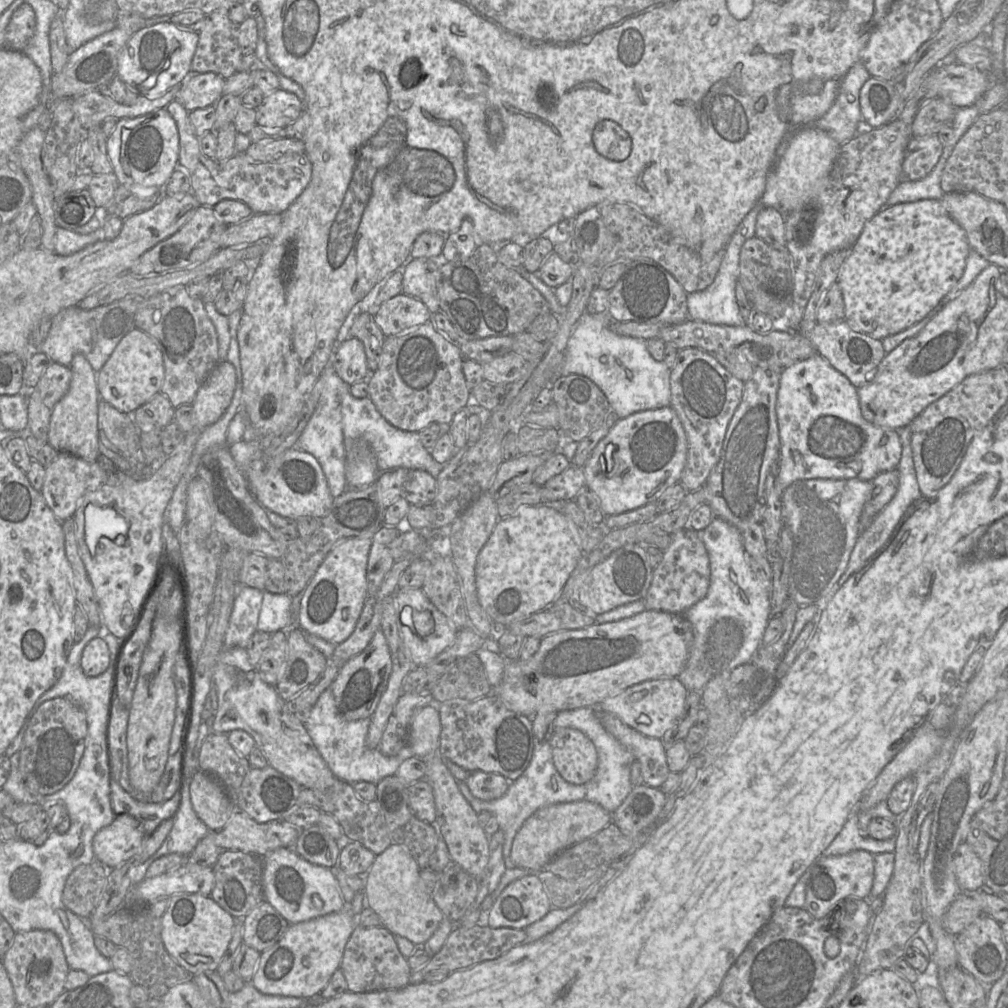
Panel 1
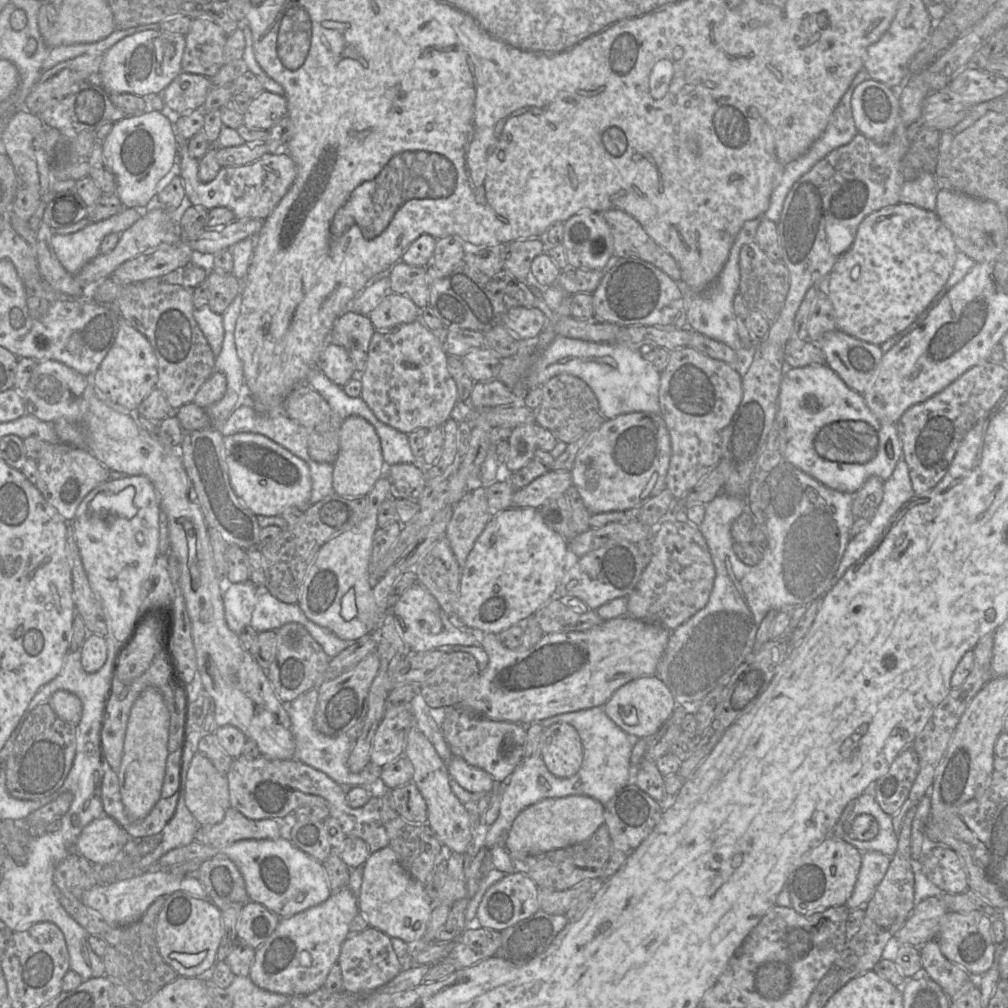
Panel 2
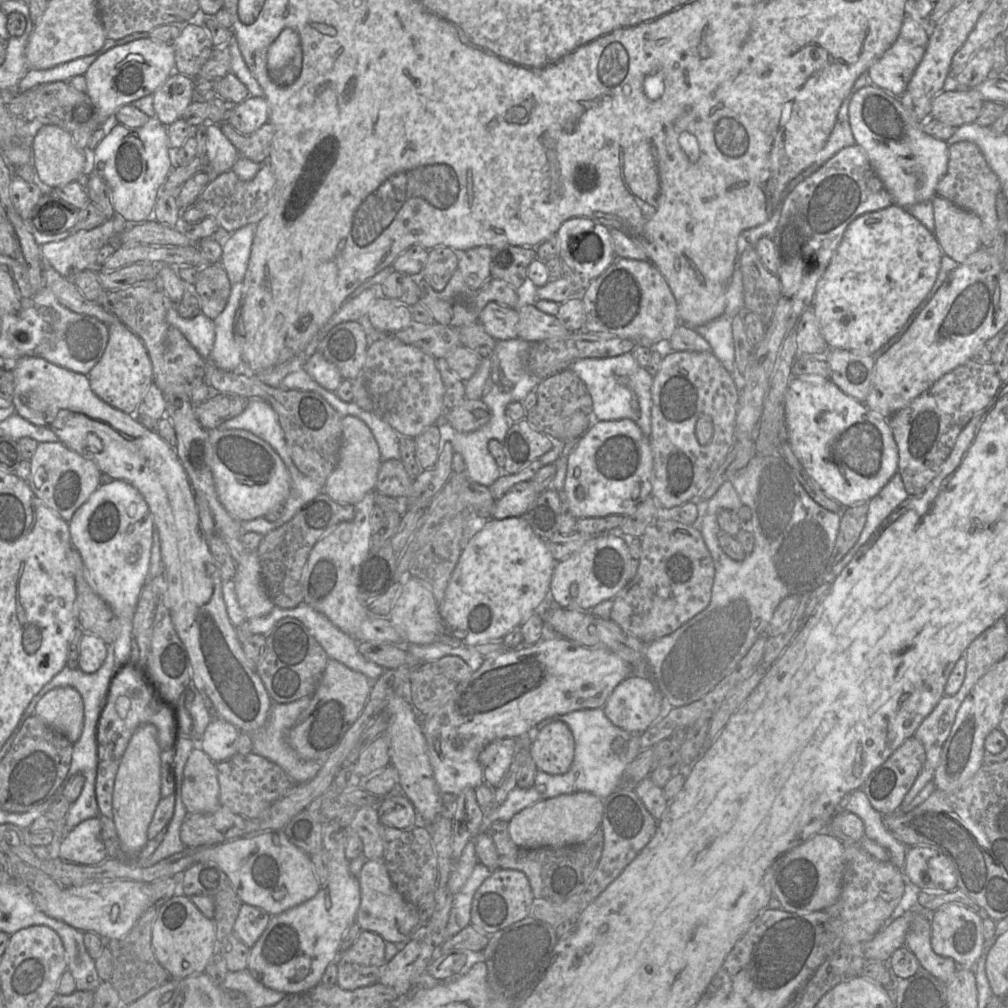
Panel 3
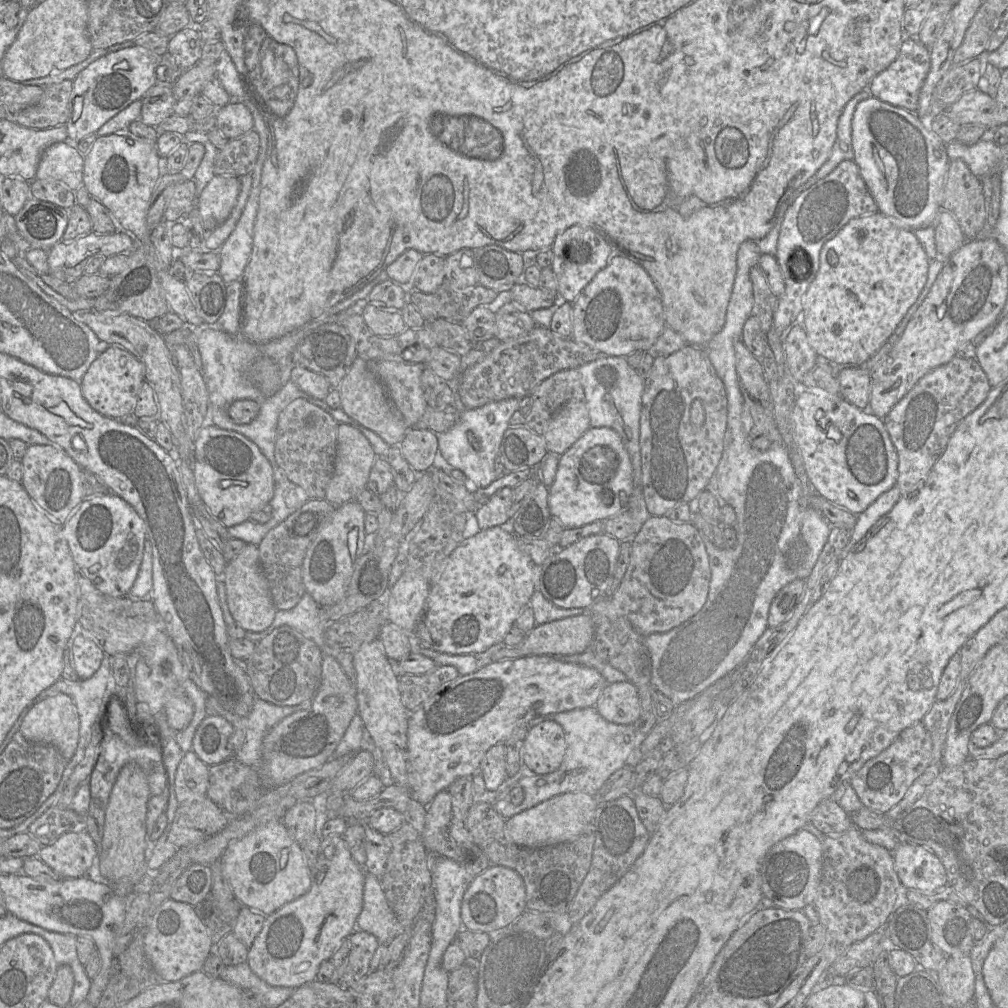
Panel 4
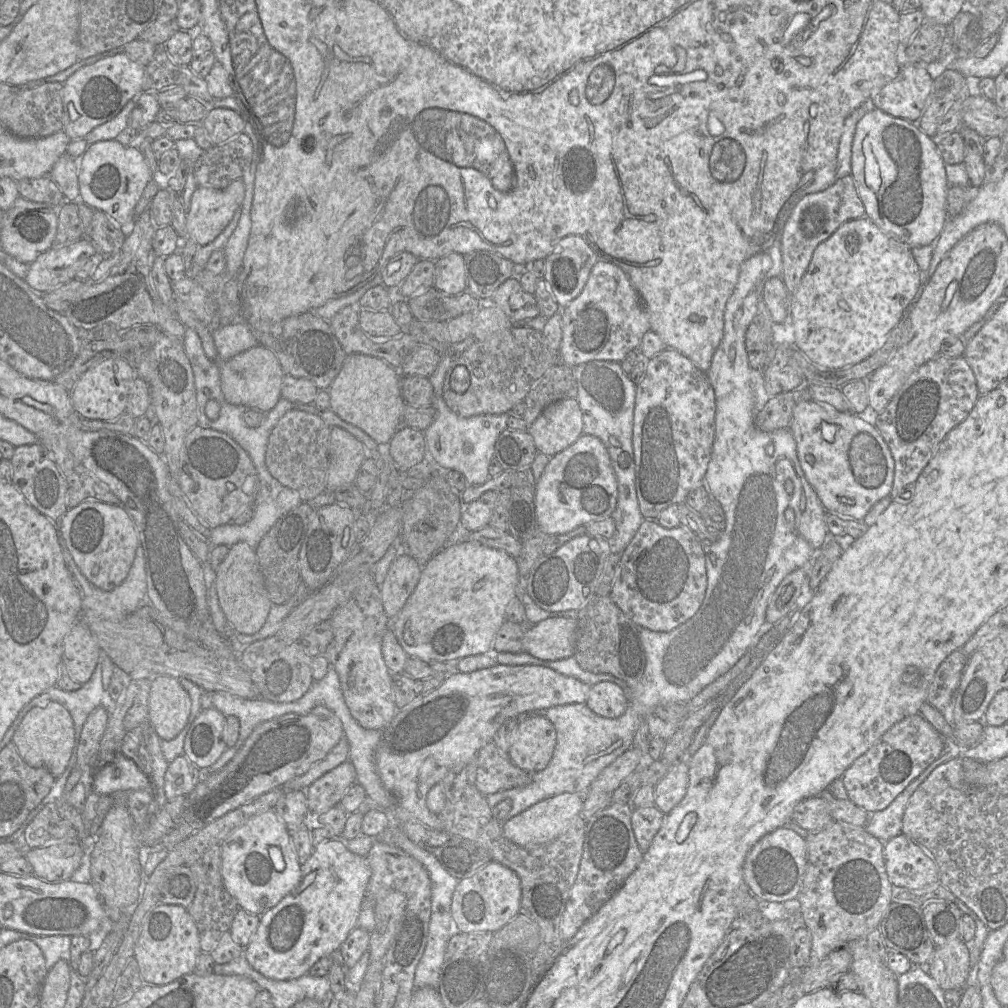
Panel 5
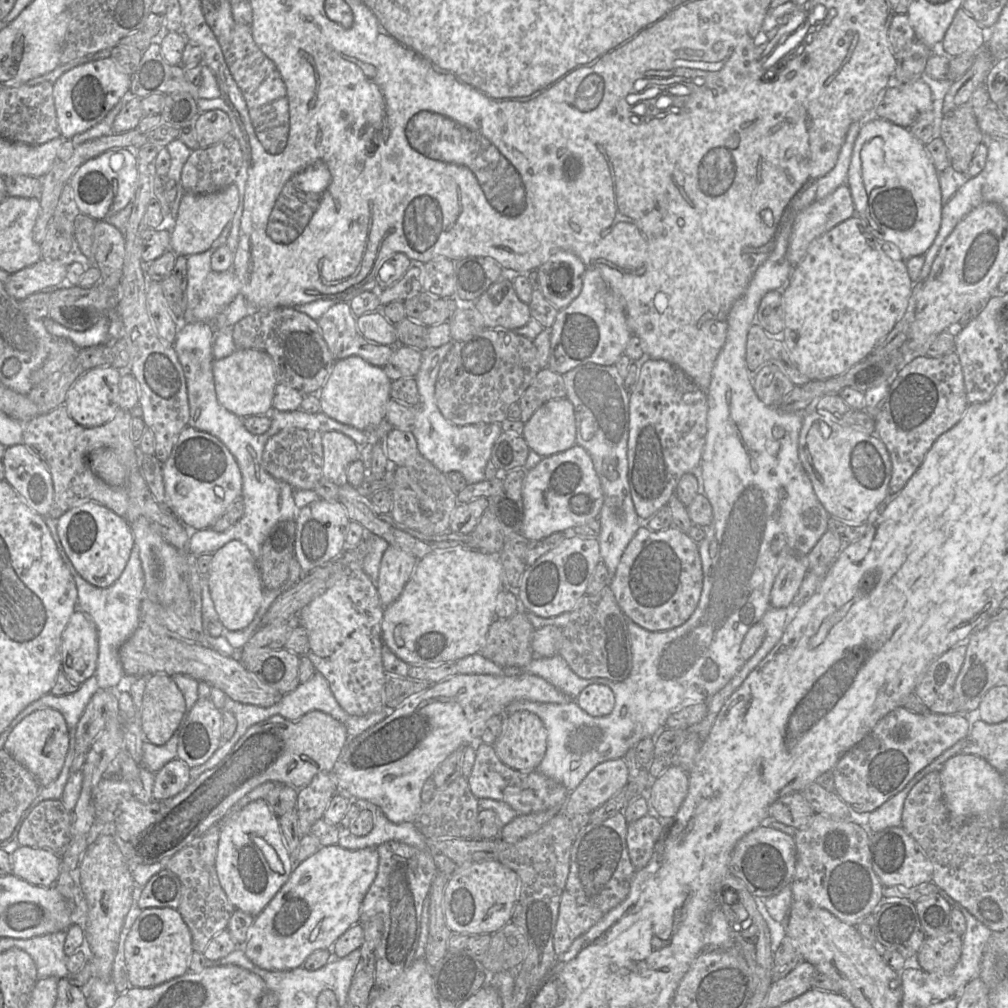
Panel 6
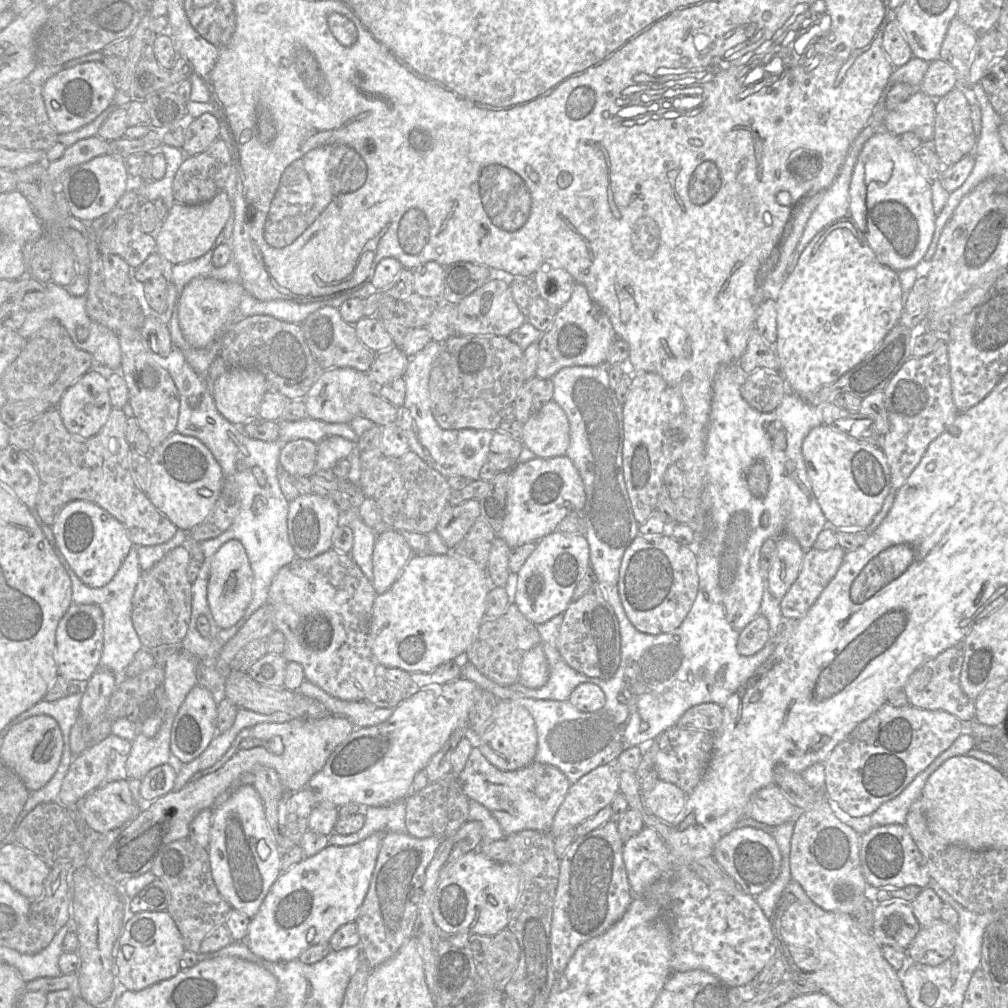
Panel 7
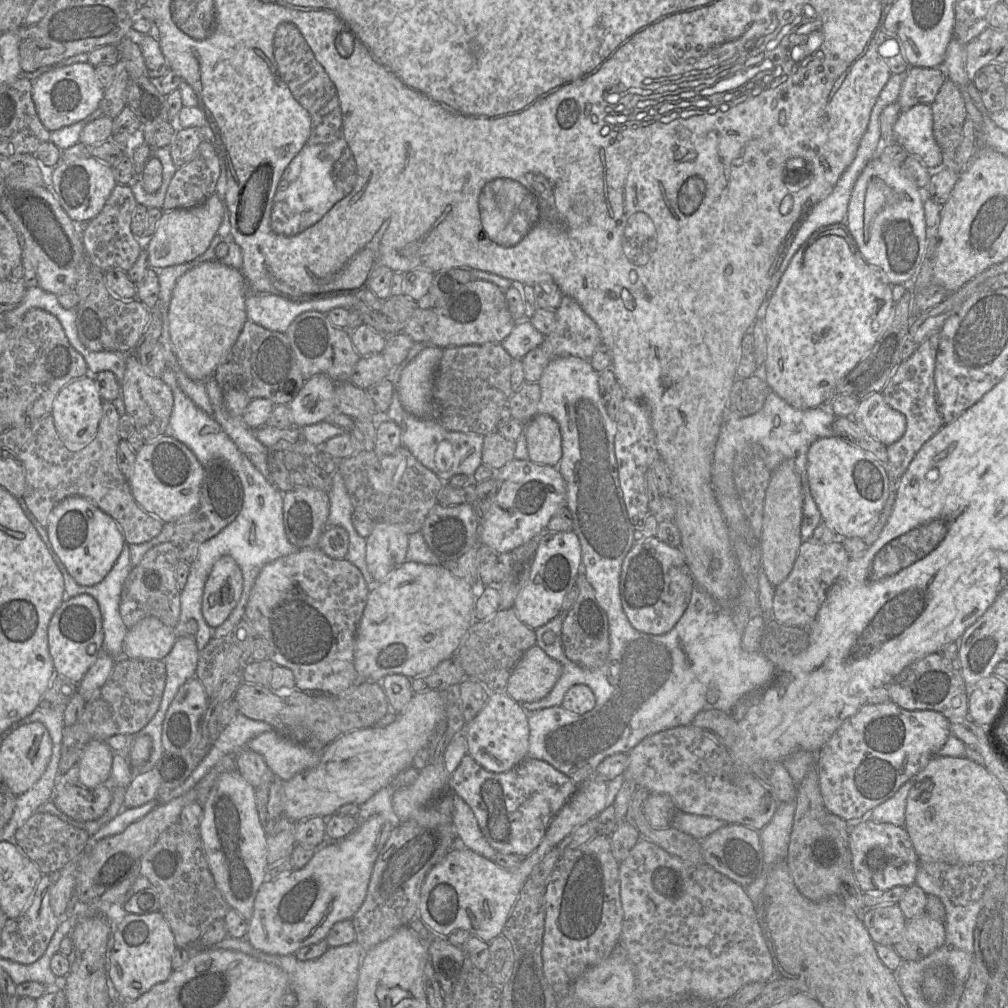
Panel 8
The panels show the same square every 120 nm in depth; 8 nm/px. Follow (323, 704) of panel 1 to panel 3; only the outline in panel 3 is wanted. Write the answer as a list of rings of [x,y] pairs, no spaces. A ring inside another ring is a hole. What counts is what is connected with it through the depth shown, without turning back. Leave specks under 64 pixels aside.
[[[312,696],[303,697],[290,703],[271,704],[267,722],[263,727],[250,733],[252,737],[252,753],[267,758],[271,762],[280,766],[290,777],[294,784],[306,782],[316,776],[325,760],[306,760],[301,758],[291,747],[288,740],[288,734],[295,724],[300,713],[305,710],[312,700]]]

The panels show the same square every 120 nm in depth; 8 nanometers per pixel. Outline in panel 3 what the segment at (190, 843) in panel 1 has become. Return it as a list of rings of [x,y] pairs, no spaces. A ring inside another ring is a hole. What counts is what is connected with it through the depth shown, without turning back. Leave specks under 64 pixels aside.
[[[181,788],[175,789],[174,814],[168,824],[164,839],[155,852],[146,861],[147,867],[184,850],[185,845],[180,838],[180,828],[187,813],[188,811],[182,802]]]

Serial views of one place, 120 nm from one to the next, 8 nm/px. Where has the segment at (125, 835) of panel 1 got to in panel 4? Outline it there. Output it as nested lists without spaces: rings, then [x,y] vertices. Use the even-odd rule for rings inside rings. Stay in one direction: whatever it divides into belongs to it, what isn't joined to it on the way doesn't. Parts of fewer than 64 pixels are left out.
[[[84,818],[83,826],[81,828],[74,829],[61,835],[52,844],[42,847],[42,849],[38,853],[38,858],[46,865],[48,865],[61,878],[79,878],[81,876],[84,876],[93,865],[97,864],[98,856],[99,853],[97,845],[95,844],[89,833],[84,829]]]

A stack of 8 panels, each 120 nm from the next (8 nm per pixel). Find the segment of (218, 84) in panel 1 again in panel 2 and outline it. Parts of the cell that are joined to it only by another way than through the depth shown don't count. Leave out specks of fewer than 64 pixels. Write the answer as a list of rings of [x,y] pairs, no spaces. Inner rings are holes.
[[[182,71],[162,91],[161,96],[166,106],[184,115],[201,108],[212,87],[208,77]]]

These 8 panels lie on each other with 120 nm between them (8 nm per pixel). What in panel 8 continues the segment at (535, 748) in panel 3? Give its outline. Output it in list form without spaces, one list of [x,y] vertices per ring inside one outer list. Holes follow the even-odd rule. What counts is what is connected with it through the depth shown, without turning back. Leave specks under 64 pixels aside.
[[[506,691],[492,692],[484,708],[472,721],[466,723],[463,733],[468,743],[467,753],[488,771],[508,772],[528,757],[528,713]]]

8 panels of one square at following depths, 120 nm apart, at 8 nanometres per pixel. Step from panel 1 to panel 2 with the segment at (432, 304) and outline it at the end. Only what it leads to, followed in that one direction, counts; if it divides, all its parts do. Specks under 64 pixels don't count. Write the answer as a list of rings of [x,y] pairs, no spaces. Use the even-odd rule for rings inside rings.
[[[400,260],[391,269],[389,278],[393,293],[409,297],[420,308],[429,306],[427,267],[410,266]]]

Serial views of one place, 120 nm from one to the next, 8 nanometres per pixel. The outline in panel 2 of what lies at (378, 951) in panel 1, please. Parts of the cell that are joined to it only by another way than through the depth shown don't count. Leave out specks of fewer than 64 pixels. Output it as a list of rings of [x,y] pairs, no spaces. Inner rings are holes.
[[[371,926],[346,937],[337,964],[342,972],[343,990],[351,994],[369,994],[389,982],[404,968],[403,961],[393,949],[391,937]]]

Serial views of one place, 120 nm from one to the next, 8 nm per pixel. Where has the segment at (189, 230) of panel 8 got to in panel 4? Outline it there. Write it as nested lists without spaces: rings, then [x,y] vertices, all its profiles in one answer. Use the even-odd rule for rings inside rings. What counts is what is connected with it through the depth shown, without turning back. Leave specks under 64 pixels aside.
[[[214,176],[198,198],[198,210],[206,231],[213,231],[230,216],[241,189],[239,178]]]

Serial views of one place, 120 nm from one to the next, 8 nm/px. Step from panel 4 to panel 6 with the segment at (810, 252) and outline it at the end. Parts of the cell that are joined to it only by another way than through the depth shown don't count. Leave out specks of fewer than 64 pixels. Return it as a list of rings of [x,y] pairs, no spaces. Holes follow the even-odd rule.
[[[847,184],[839,186],[826,198],[814,202],[795,217],[788,245],[788,258],[796,267],[817,237],[856,214],[851,191]]]

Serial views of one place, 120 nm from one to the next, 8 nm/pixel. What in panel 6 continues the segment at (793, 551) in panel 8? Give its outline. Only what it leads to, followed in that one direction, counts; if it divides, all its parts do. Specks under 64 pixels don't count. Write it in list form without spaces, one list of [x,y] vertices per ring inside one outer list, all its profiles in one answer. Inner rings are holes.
[[[797,553],[789,555],[774,580],[770,593],[770,606],[787,608],[793,602],[809,570],[805,557]]]

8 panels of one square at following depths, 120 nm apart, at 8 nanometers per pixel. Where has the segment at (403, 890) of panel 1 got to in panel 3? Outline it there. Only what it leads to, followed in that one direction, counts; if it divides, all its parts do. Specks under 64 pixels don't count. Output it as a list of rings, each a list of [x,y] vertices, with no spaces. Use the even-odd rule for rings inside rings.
[[[383,858],[367,860],[359,878],[361,902],[356,915],[356,922],[362,930],[379,934],[386,942],[404,944],[419,927],[418,907],[406,900],[395,888],[388,874]]]

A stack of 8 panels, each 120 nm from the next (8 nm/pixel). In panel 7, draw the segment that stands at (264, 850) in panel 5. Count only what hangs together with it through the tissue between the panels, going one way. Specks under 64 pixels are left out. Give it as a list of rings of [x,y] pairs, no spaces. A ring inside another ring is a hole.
[[[237,785],[231,791],[221,794],[211,809],[213,819],[208,855],[213,880],[222,897],[232,908],[252,919],[274,882],[283,873],[283,853],[266,820],[264,802],[253,785]],[[261,840],[270,847],[271,852],[266,859],[263,859],[257,850]]]

